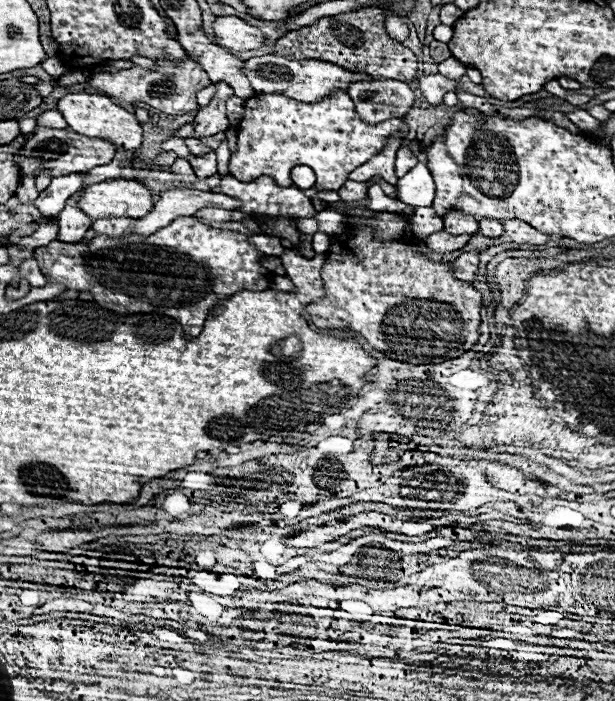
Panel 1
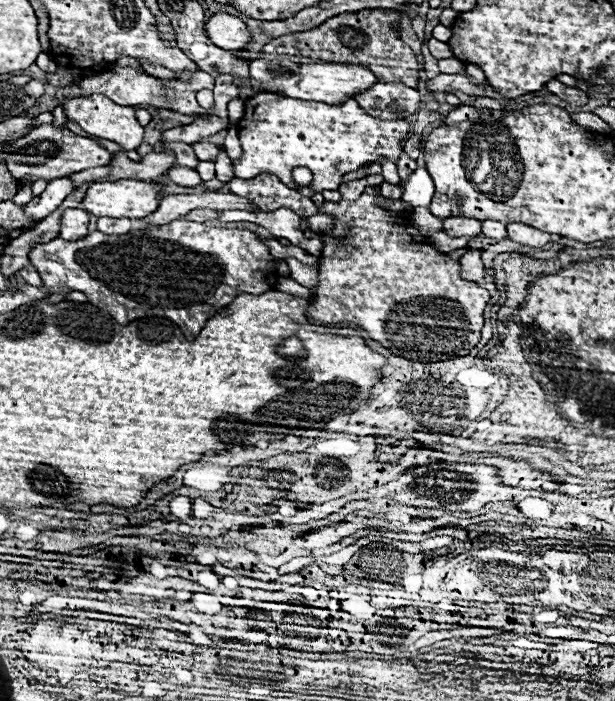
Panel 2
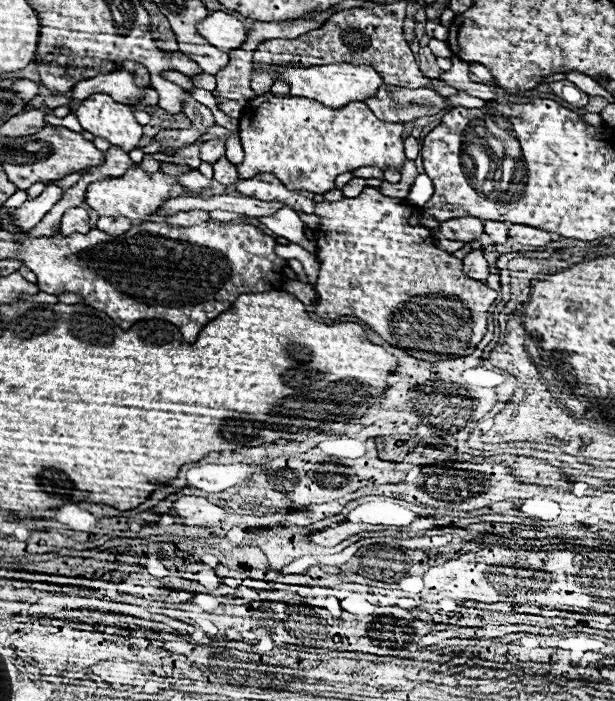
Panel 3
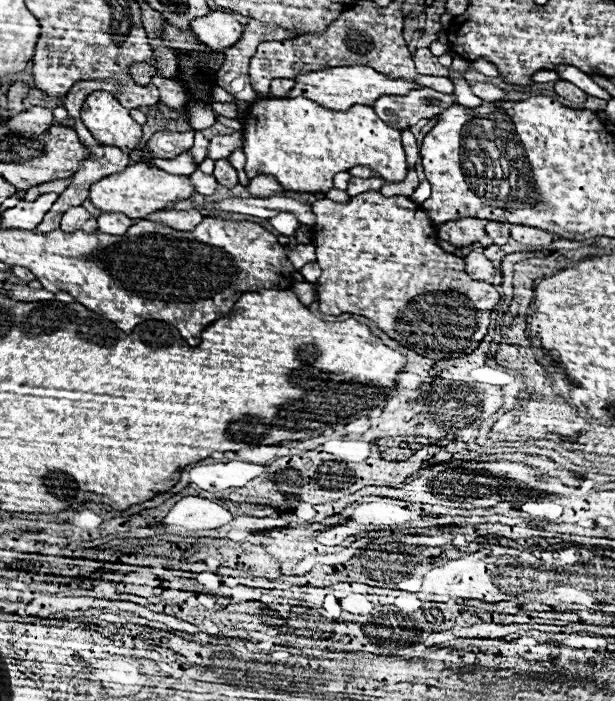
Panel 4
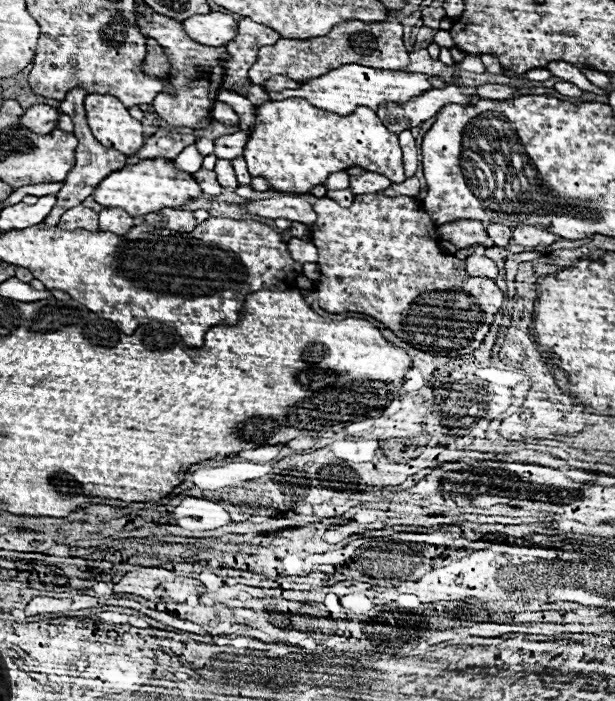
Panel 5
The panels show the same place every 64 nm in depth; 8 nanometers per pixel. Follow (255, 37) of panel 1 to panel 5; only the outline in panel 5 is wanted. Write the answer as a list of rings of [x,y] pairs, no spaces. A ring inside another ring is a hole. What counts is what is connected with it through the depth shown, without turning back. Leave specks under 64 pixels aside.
[[[222,12],[196,14],[182,22],[184,32],[198,44],[224,46],[236,36],[236,20]]]

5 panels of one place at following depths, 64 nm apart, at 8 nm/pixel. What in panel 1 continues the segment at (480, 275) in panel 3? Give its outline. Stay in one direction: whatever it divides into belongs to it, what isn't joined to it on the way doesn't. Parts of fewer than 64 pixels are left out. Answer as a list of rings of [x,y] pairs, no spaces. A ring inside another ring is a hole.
[[[462,252],[458,260],[454,260],[454,276],[464,282],[474,282],[478,274],[478,252]]]

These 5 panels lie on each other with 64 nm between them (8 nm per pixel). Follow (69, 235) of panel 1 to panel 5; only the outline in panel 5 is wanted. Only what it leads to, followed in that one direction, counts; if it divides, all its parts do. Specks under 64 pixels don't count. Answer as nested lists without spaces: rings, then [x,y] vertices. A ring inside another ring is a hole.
[[[74,206],[70,210],[66,210],[66,214],[60,218],[58,228],[62,230],[88,230],[88,232],[96,232],[98,230],[98,212],[86,208],[86,206]]]

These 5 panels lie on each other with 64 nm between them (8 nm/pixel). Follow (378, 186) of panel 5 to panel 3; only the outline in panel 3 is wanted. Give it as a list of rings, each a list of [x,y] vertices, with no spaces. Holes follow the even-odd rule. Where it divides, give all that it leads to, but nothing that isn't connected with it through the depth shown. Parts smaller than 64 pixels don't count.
[[[352,178],[346,186],[344,186],[344,196],[348,196],[348,198],[356,198],[356,194],[360,194],[360,190],[364,190],[366,186],[380,186],[382,184],[382,180],[378,180],[378,178]]]

